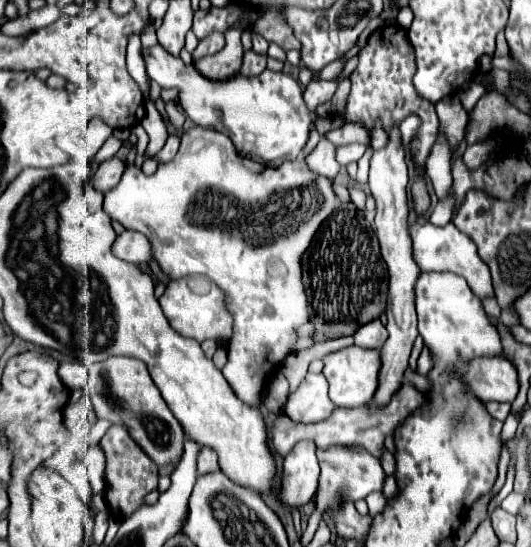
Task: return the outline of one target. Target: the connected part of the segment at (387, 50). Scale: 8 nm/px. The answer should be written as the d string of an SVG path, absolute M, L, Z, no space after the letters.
M384 24L380 26L378 30L374 30L364 48L358 52L358 66L356 70L348 76L350 82L352 82L352 90L350 90L350 96L348 96L348 106L346 106L346 118L344 120L338 120L338 118L318 118L316 120L316 130L320 134L332 130L332 128L338 128L342 126L344 122L350 122L350 120L358 120L358 122L364 122L368 128L372 126L372 122L376 118L380 118L384 122L384 128L388 130L392 124L400 124L410 112L414 114L420 114L420 130L418 130L418 138L412 142L412 160L416 162L418 166L418 172L420 172L420 178L414 182L412 186L412 194L414 194L414 204L416 204L416 212L418 214L424 214L430 206L430 198L428 198L428 192L426 192L426 184L424 184L424 162L426 162L426 156L430 154L430 148L436 140L436 132L438 132L438 116L436 116L436 110L434 110L434 104L422 100L414 86L412 86L412 76L414 76L414 50L410 46L410 42L406 40L404 36L404 30L396 24Z

